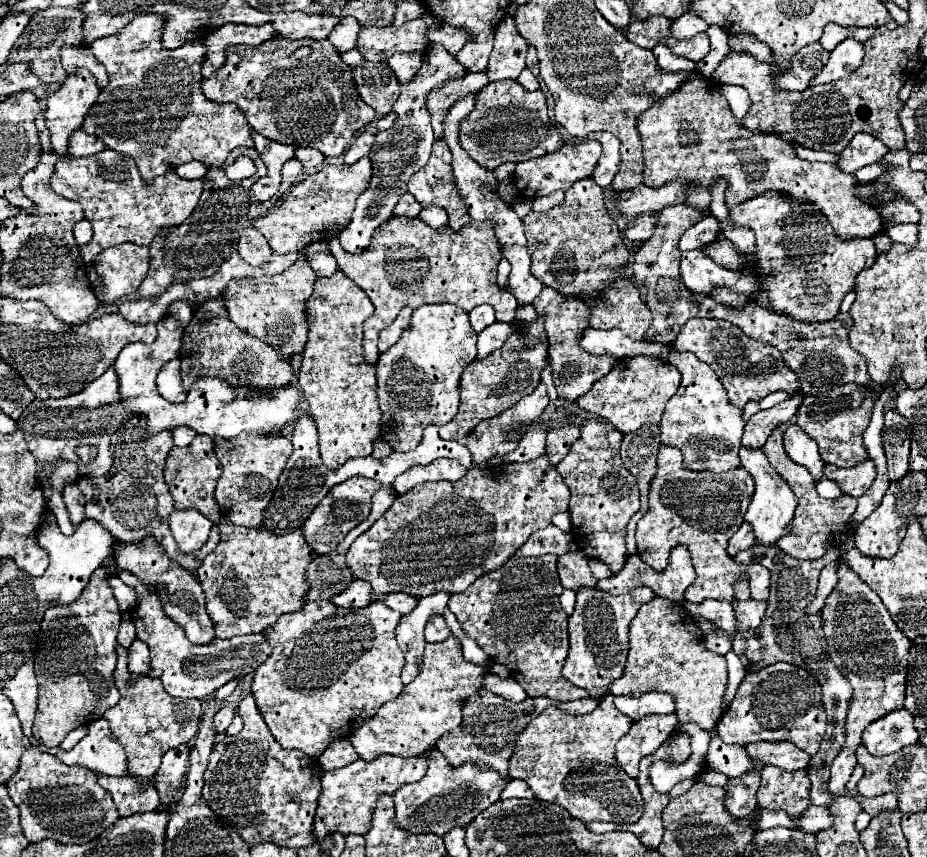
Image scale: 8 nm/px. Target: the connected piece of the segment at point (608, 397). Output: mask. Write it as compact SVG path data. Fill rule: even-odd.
M646 356L622 358L604 378L594 382L590 392L580 396L576 402L582 410L594 412L596 416L608 420L622 434L630 434L648 422L658 424L666 402L676 394L678 386L680 372L678 368L672 368L672 364Z

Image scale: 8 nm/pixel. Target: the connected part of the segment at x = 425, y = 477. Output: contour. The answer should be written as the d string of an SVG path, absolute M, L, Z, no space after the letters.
M440 458L440 460L432 460L430 464L416 464L416 468L410 468L408 472L402 472L396 480L394 480L394 490L398 494L408 492L412 486L420 484L420 482L440 481L440 480L460 480L466 474L466 468L458 462L458 460L450 460L450 458Z

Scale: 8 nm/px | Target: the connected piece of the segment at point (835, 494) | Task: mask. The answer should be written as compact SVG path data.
M824 478L824 480L818 480L816 482L816 488L818 488L818 494L822 496L822 498L840 498L844 492L840 490L840 486L834 482L834 480L828 480L828 478Z

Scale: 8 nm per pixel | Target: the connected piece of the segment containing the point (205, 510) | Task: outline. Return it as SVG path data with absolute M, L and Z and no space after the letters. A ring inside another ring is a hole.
M196 436L188 446L180 448L174 446L166 458L166 468L164 468L164 480L170 488L170 494L174 498L174 510L188 510L194 508L202 512L208 520L216 522L220 520L220 508L214 500L214 488L220 478L220 460L214 454L214 444L212 438L208 436Z

